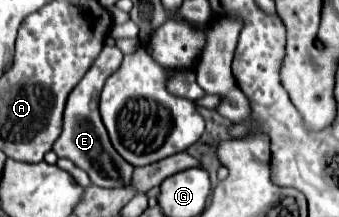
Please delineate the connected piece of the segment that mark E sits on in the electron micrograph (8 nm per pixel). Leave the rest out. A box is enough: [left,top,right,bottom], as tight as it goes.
[53,46,133,188]

